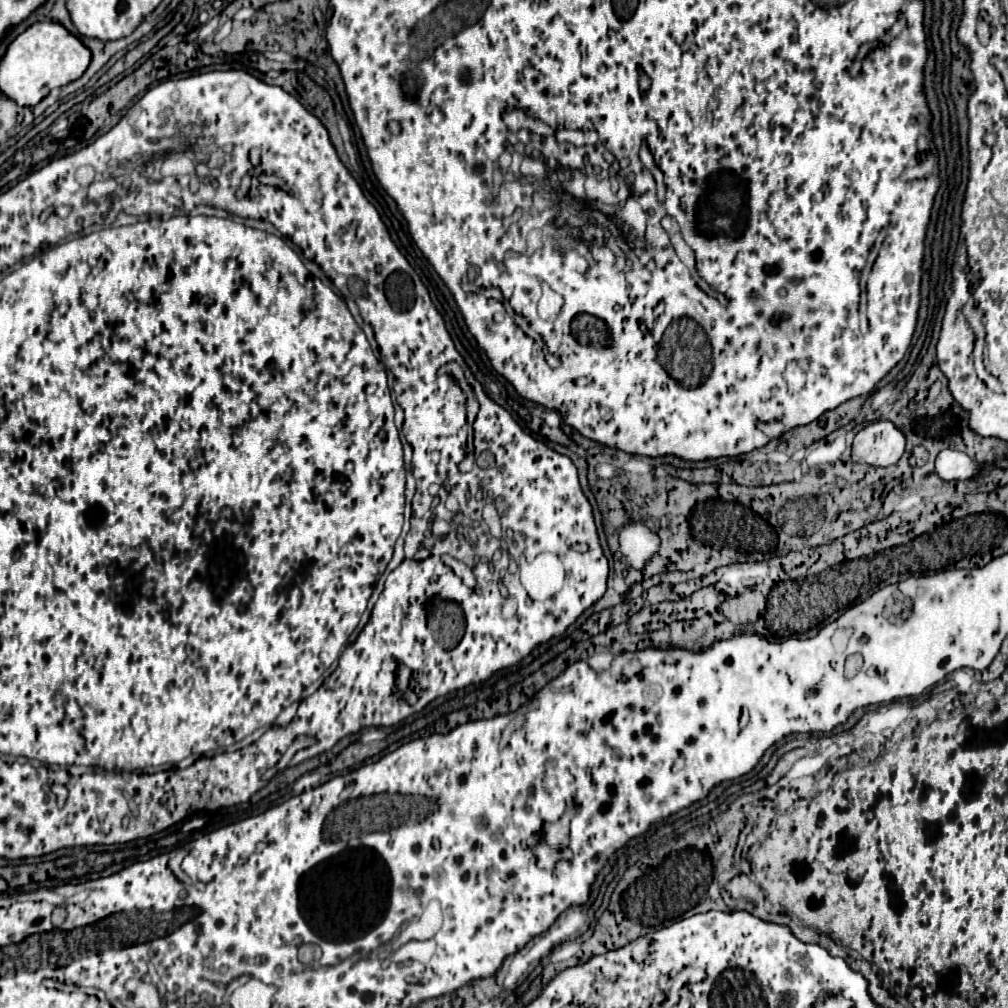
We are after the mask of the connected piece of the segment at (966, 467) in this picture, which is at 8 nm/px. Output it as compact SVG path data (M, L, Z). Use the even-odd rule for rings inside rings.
M949 448L941 451L936 458L936 474L950 482L950 480L966 480L977 477L984 468L982 464L974 462L968 455Z

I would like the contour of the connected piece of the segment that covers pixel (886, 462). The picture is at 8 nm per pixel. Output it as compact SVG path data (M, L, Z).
M876 420L866 424L852 444L852 460L866 462L870 466L892 466L900 460L906 446L906 438L892 422Z

